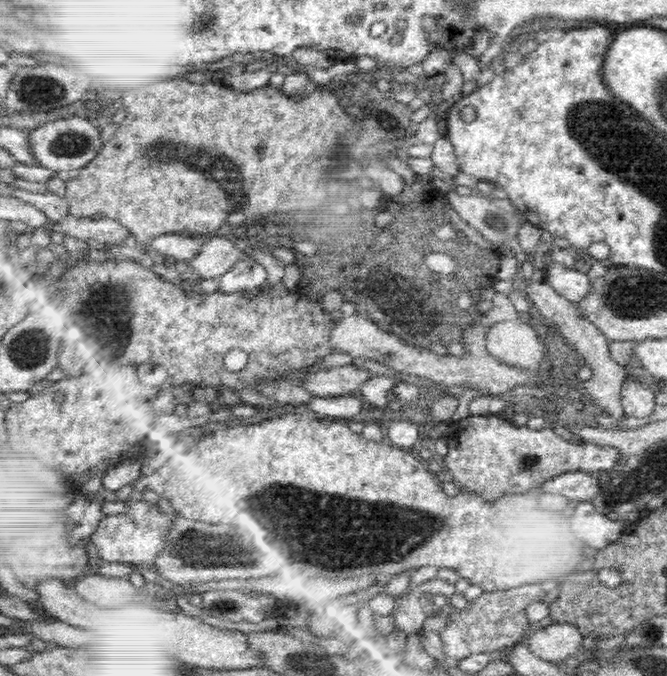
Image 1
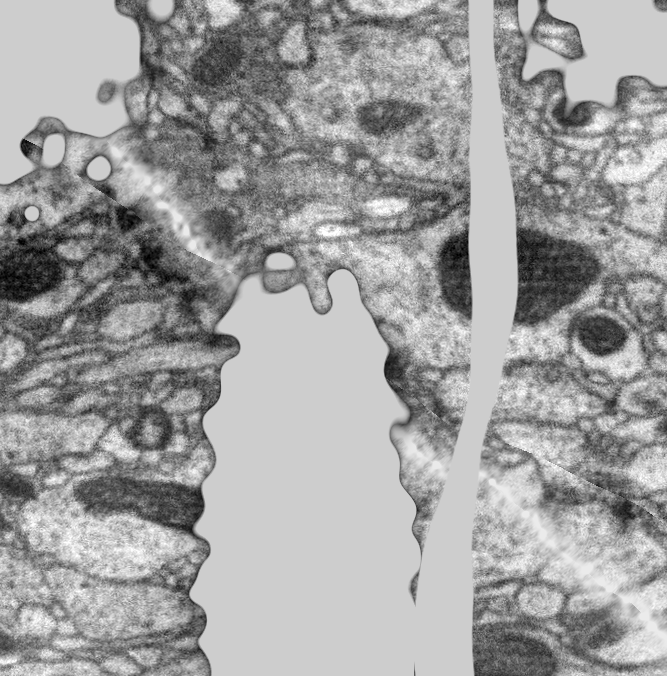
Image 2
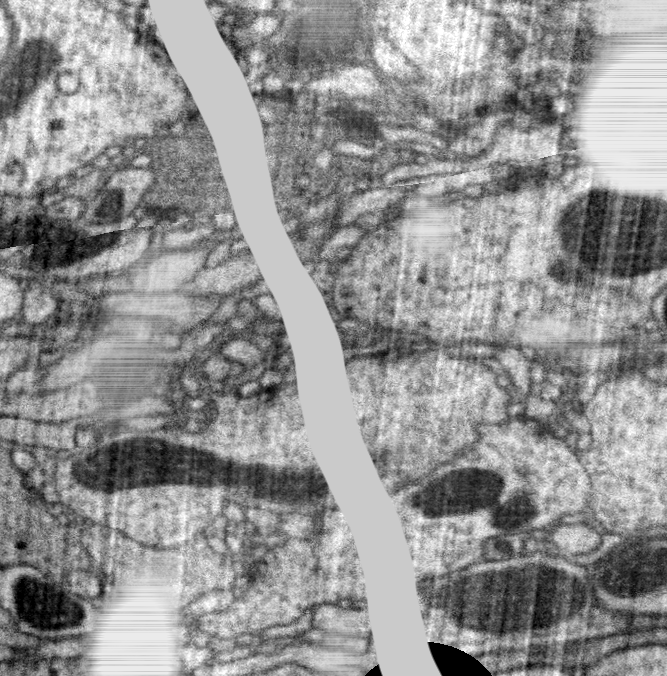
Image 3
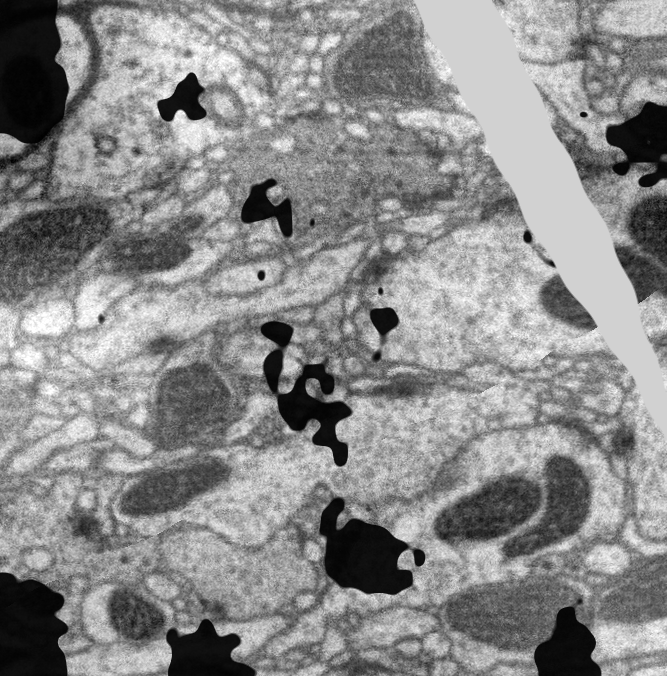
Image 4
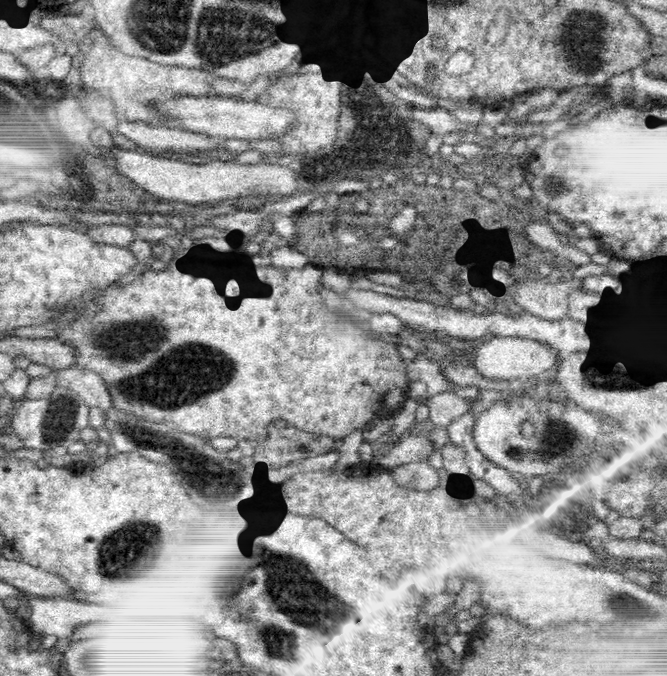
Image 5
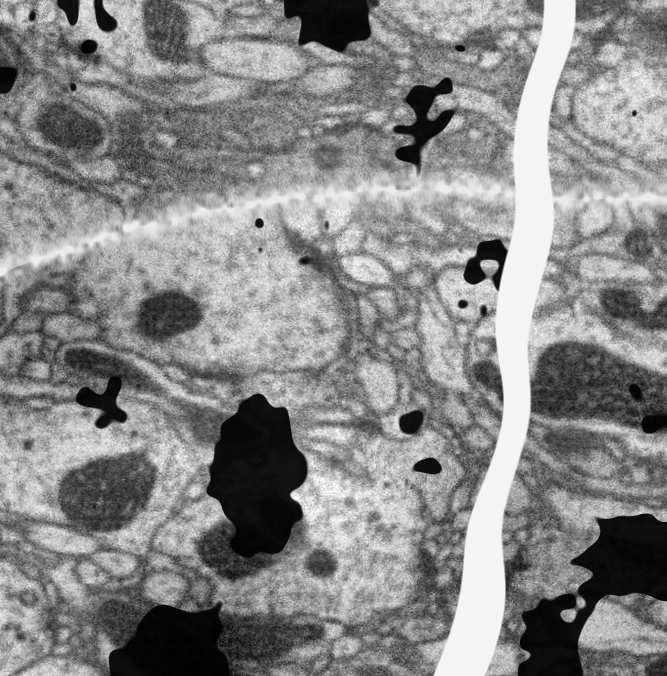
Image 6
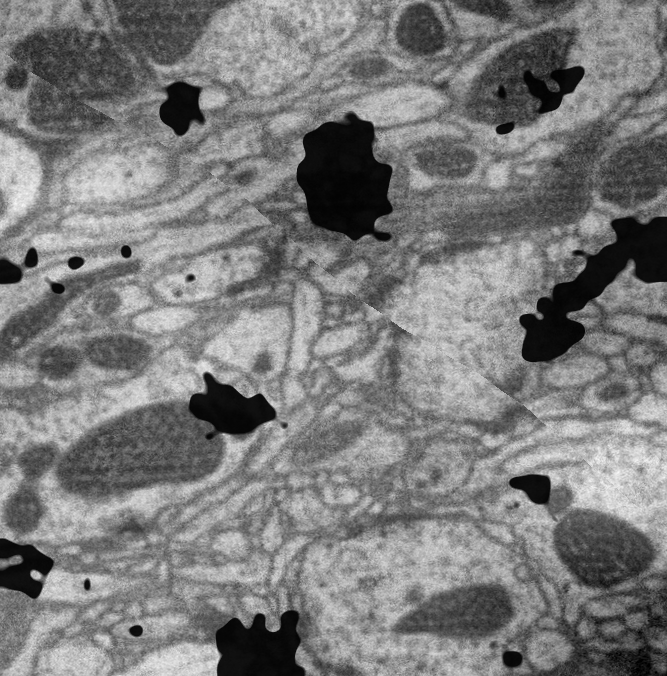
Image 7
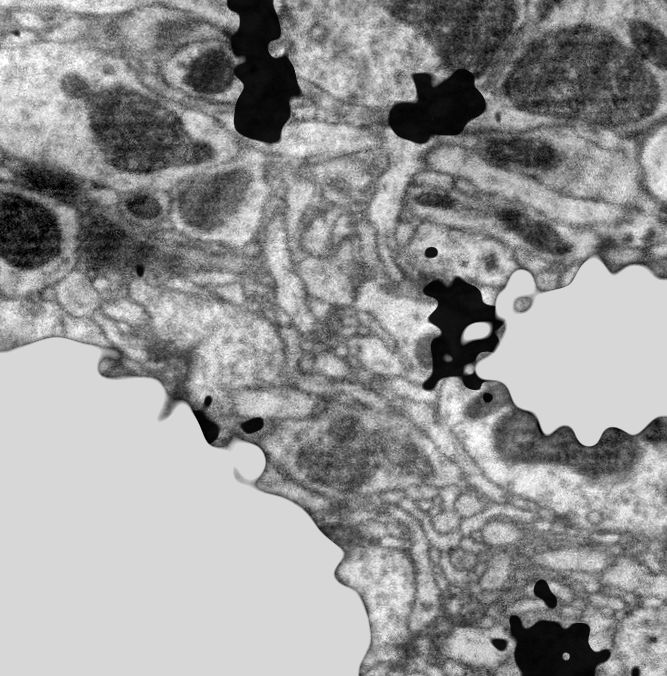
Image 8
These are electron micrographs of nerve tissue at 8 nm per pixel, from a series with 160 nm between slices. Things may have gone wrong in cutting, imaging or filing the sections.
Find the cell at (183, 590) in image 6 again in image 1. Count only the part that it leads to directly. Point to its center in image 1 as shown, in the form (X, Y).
(98, 592)

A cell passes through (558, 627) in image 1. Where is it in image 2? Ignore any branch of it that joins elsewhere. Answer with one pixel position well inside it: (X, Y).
(34, 622)

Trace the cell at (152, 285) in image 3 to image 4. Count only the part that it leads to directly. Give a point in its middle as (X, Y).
(242, 279)

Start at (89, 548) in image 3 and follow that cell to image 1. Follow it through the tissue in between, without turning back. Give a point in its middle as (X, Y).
(494, 622)

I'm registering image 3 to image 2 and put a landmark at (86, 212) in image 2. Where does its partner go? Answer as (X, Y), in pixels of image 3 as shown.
(76, 180)

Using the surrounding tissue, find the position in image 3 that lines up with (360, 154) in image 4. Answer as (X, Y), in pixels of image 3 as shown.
(316, 131)

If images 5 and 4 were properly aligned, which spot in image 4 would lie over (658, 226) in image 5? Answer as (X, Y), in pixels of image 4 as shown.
(117, 145)

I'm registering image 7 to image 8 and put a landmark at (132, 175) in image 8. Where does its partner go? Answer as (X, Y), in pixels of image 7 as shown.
(520, 134)

